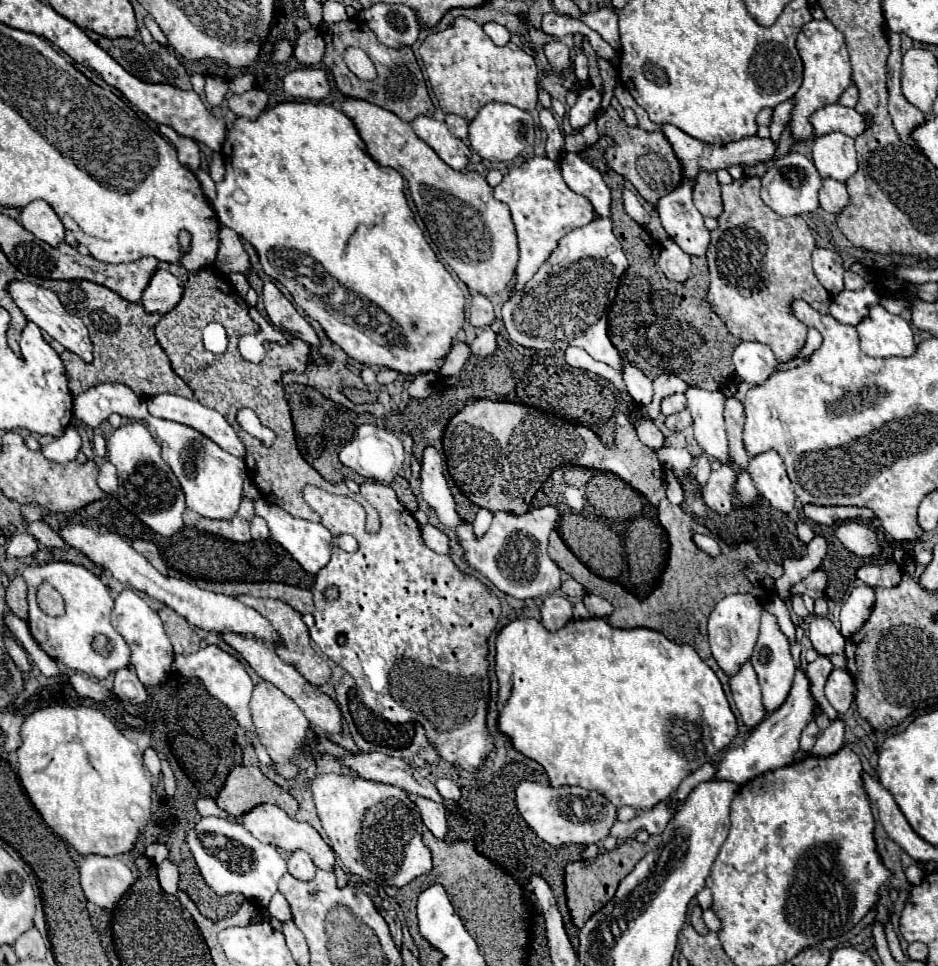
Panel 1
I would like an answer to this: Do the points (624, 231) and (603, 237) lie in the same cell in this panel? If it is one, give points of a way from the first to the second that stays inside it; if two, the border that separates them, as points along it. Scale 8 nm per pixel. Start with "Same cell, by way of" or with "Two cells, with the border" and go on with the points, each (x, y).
Two cells, with the border (605, 180), (611, 192), (610, 218), (612, 230), (615, 237), (620, 241), (623, 253), (629, 262), (627, 270), (620, 278), (617, 290)

